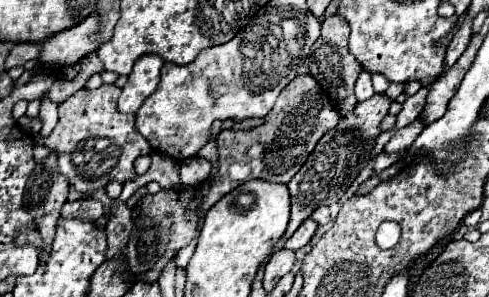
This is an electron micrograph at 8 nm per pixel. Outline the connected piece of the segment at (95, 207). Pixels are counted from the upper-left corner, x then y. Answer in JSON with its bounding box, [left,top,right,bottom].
[62,199,104,221]

